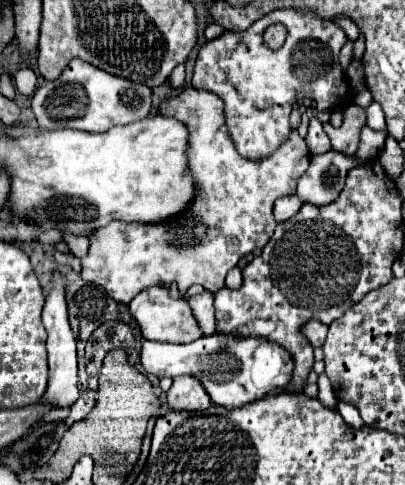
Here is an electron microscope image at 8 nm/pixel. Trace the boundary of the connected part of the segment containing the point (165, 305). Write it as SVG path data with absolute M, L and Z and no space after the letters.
M148 287L148 289L140 291L128 307L130 307L130 315L136 319L144 339L166 341L166 343L190 343L190 341L202 337L202 331L196 325L196 319L192 317L192 311L188 307L188 301L172 299L170 291L166 287Z

